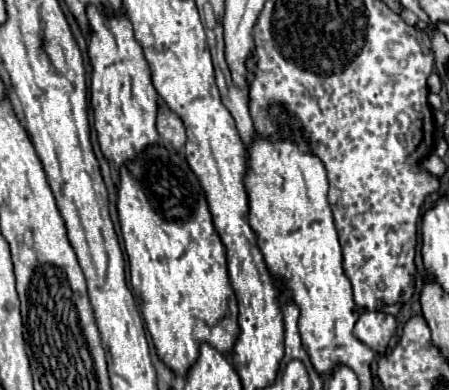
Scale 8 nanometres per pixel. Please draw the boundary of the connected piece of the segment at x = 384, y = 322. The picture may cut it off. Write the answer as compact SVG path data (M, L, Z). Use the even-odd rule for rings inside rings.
M366 311L354 325L354 337L374 349L378 355L386 353L388 339L396 333L396 317L382 311Z

